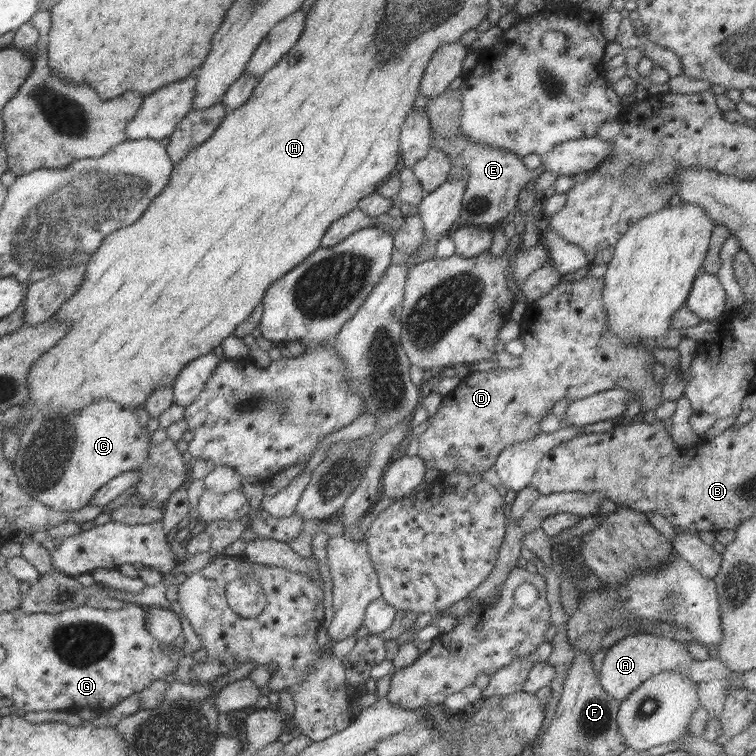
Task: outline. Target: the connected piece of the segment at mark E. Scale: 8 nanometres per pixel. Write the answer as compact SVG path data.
M458 89L446 90L427 99L424 112L429 117L431 145L447 155L451 166L462 166L466 171L460 215L455 226L475 225L491 228L515 208L518 192L534 180L533 169L527 169L521 158L510 150L468 141L460 129L462 96Z

